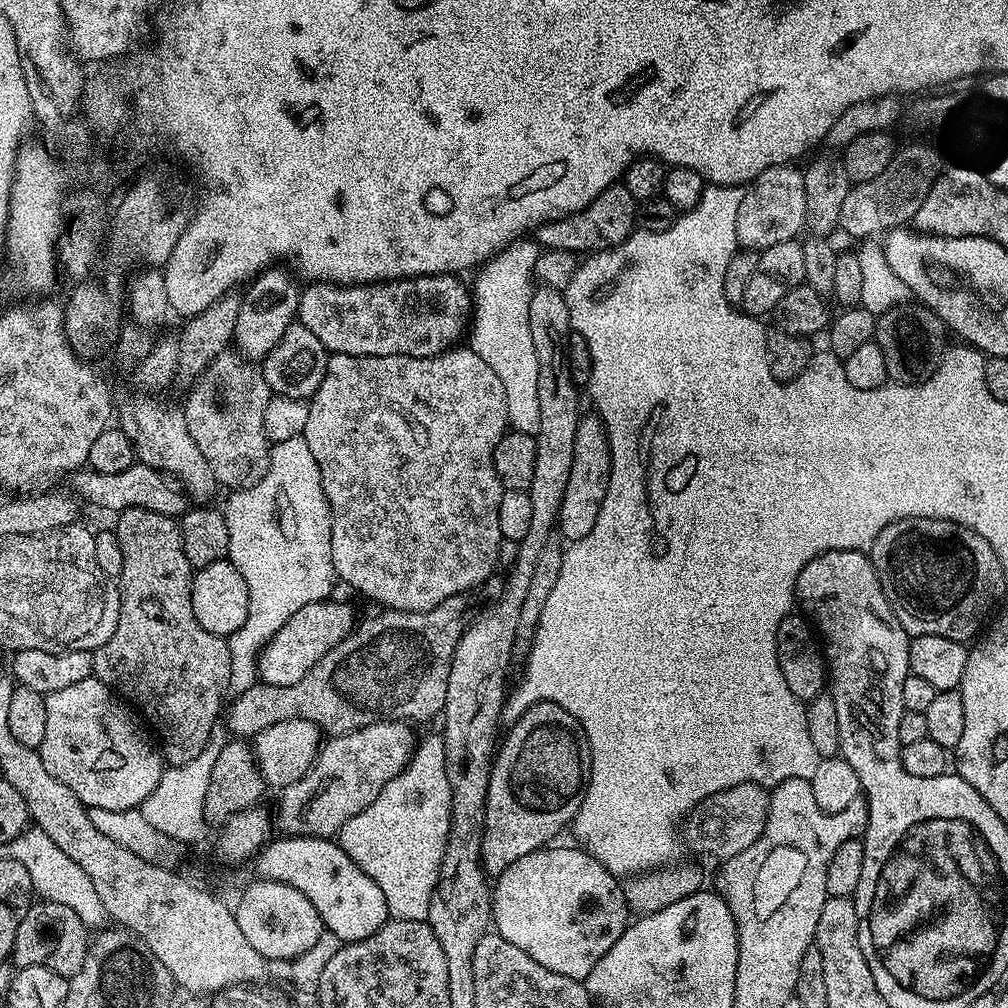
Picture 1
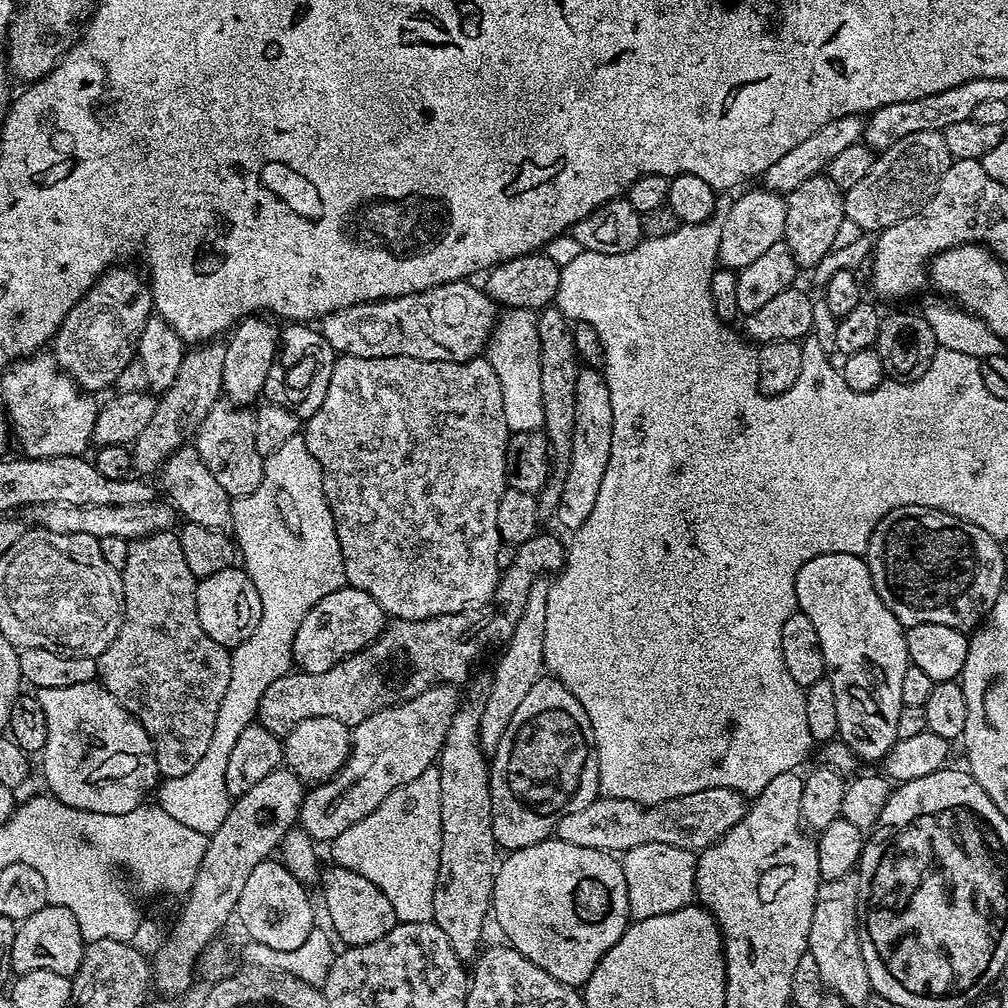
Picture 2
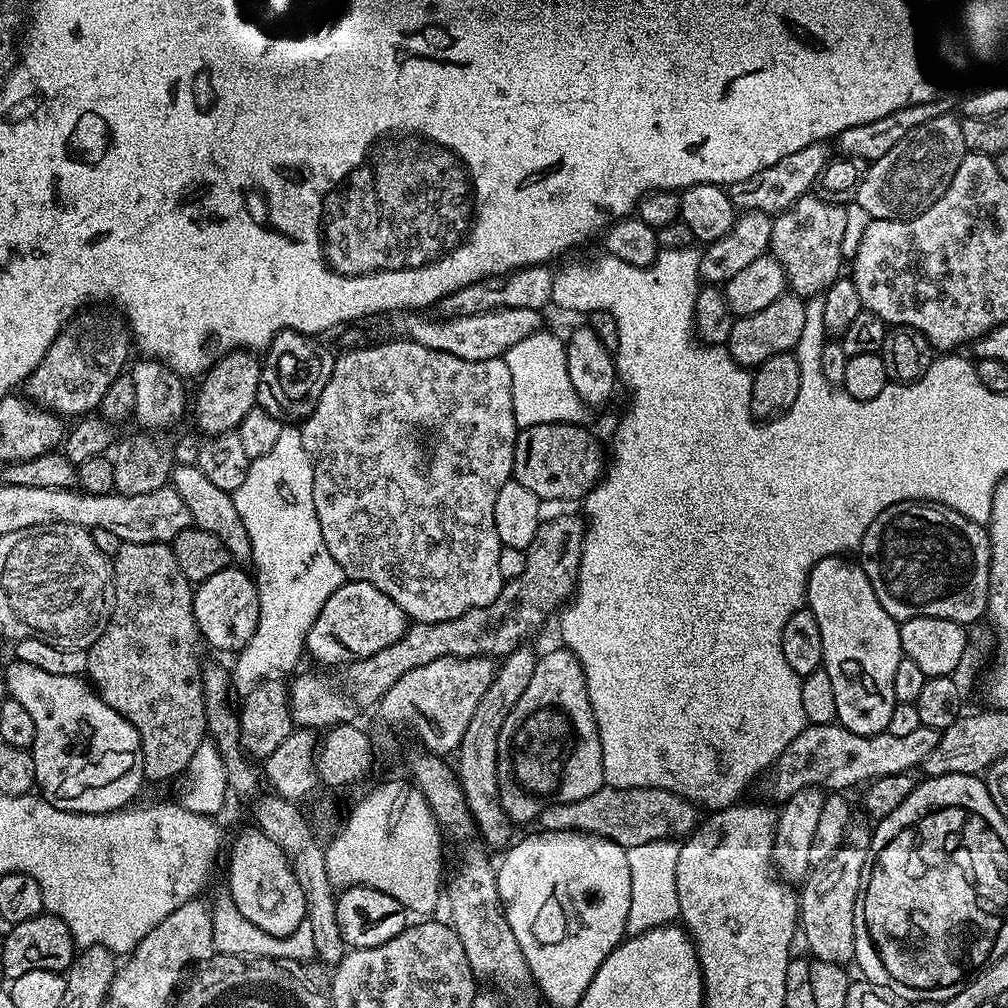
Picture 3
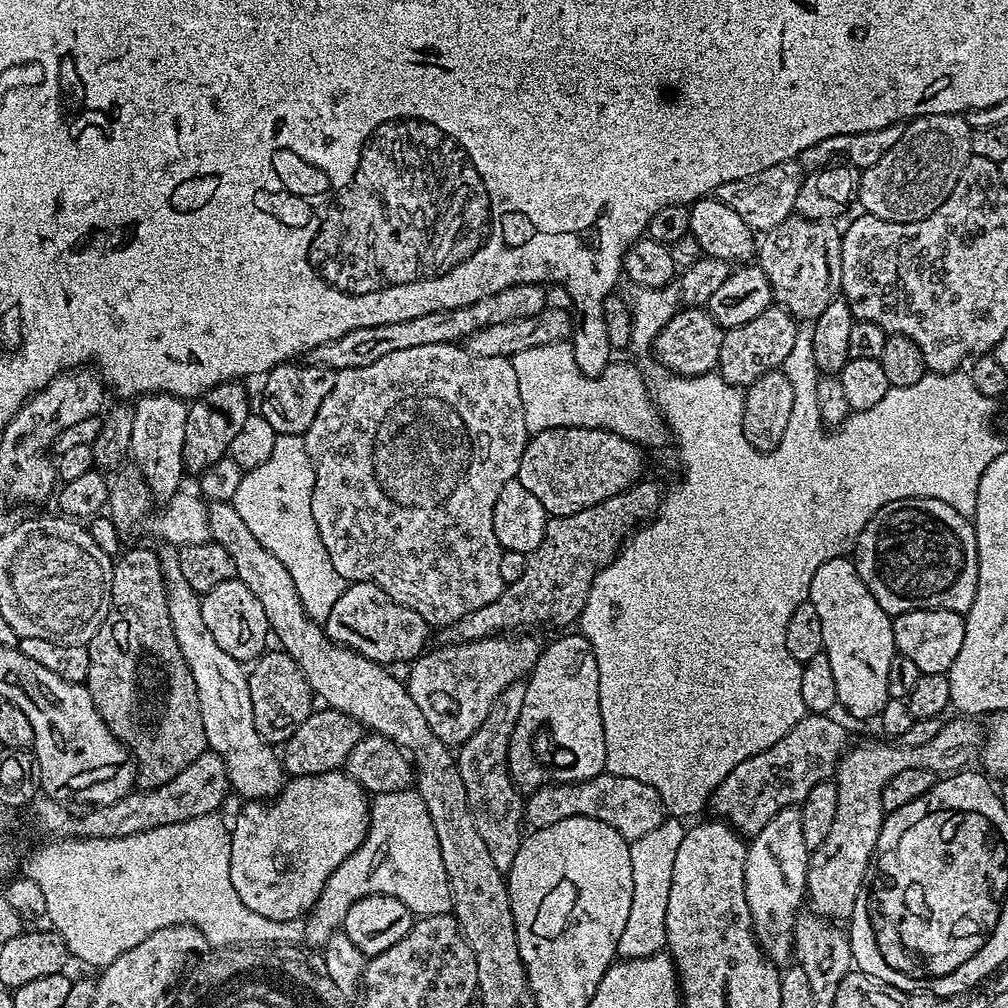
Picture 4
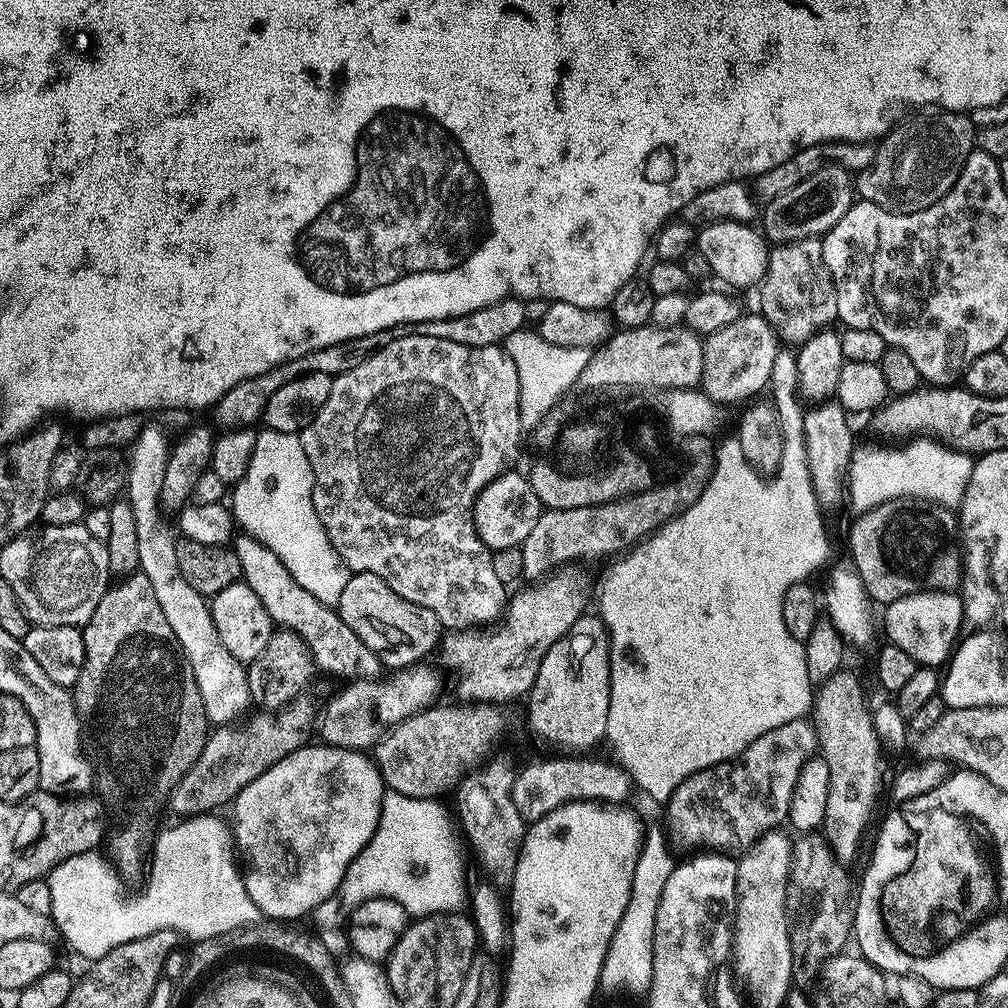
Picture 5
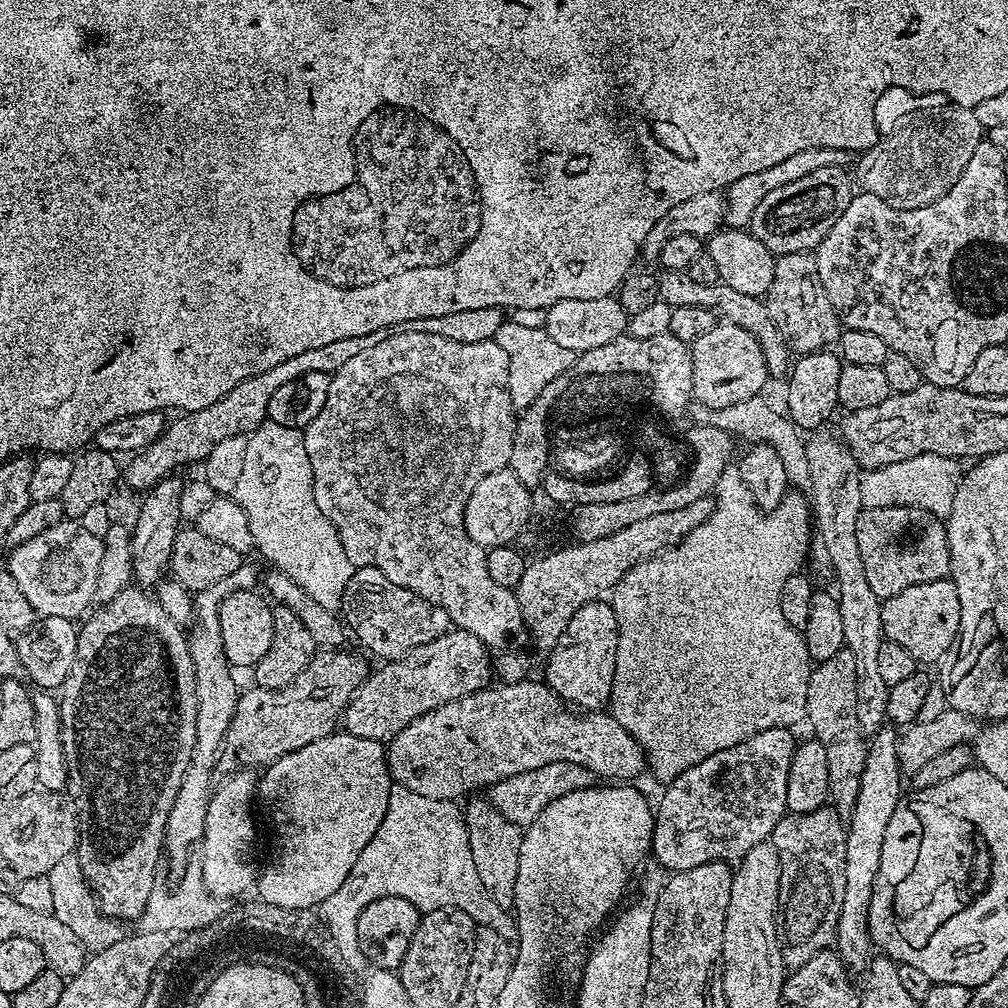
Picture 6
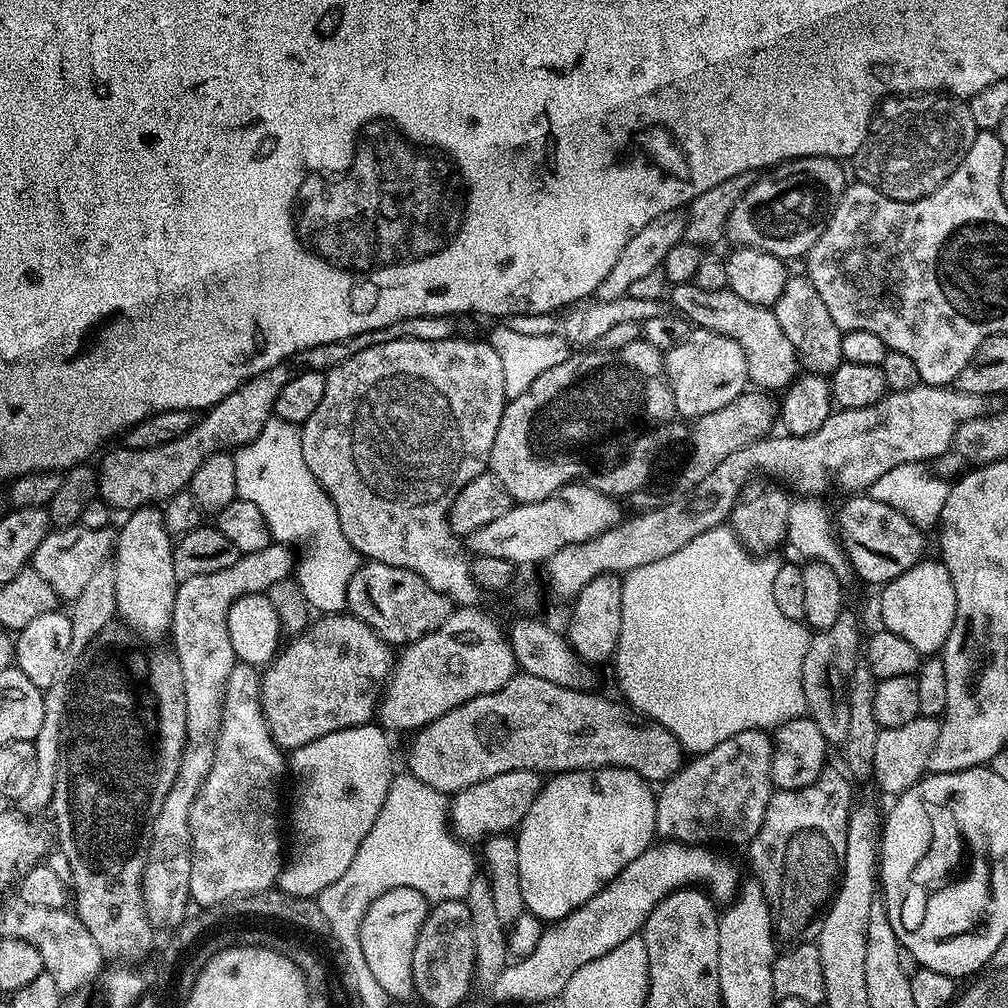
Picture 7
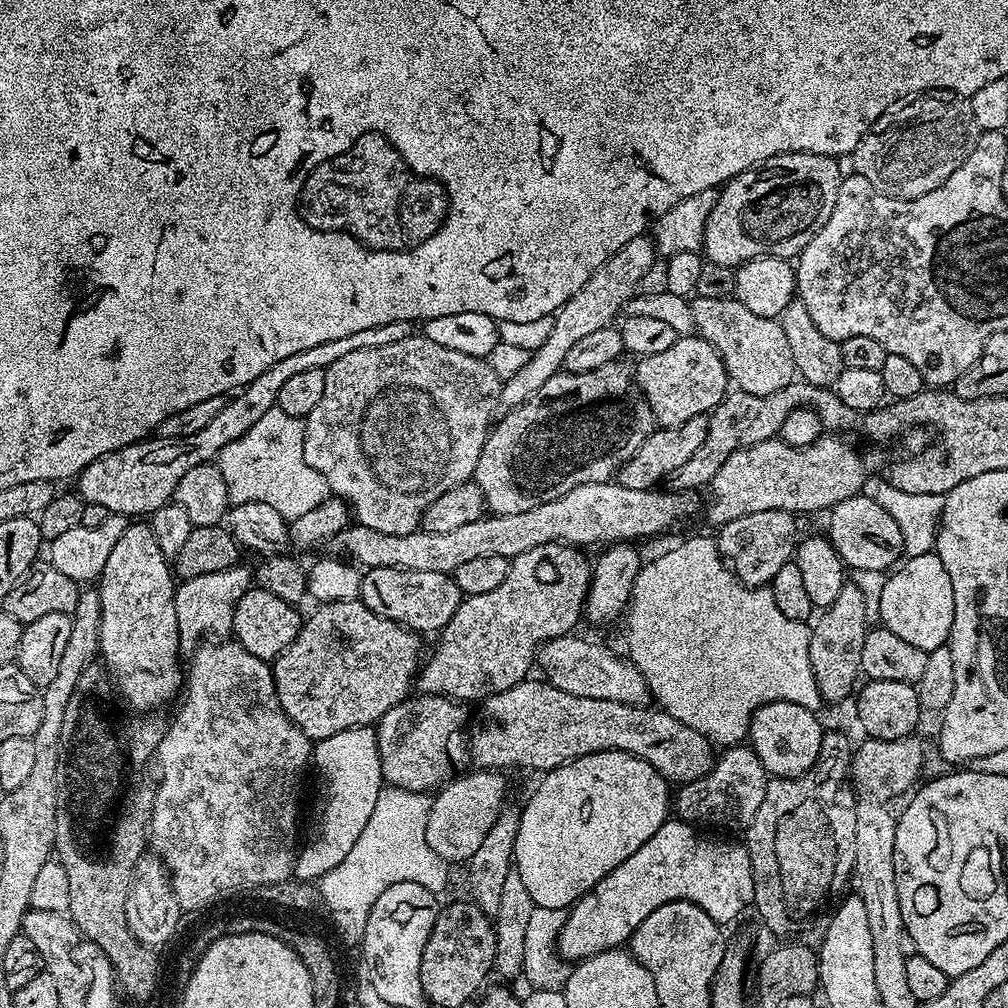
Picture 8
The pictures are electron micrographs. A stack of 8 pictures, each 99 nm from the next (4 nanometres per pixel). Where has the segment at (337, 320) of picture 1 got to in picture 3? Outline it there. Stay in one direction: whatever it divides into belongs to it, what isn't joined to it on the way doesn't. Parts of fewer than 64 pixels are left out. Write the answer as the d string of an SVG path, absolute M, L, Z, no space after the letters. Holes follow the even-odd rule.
M503 308L493 312L479 312L469 316L449 316L435 318L436 320L423 320L423 315L408 314L403 317L404 332L407 339L415 344L438 350L446 354L454 354L454 358L467 360L489 360L501 358L522 338L530 338L530 334L541 331L545 327L545 313L539 308L522 310L521 308Z

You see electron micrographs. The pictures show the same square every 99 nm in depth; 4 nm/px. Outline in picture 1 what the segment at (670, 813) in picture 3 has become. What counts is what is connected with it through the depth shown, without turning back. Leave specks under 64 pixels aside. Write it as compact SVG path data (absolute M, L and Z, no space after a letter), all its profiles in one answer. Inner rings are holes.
M739 784L705 798L687 817L686 840L696 852L717 856L723 862L734 854L742 854L762 834L770 810L771 795L763 784Z

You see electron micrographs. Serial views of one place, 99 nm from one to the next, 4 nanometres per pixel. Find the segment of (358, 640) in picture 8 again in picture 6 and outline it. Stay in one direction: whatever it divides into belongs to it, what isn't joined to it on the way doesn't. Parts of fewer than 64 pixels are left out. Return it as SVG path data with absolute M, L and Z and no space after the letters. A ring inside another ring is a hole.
M320 650L313 656L311 662L285 688L258 688L249 687L248 693L241 695L236 702L236 716L232 720L231 735L240 736L244 743L244 756L252 764L267 766L273 760L282 758L294 750L302 750L302 746L310 746L310 742L318 742L318 738L326 738L337 731L348 707L358 689L364 685L370 675L370 667L360 656L344 650Z

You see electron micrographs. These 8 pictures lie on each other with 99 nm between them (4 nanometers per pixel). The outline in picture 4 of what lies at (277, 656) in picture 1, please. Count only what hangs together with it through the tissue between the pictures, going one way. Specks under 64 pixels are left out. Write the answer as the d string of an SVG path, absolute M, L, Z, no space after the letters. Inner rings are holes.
M367 582L349 583L342 598L334 602L334 610L330 610L322 627L328 637L337 644L353 648L358 654L373 660L375 664L385 666L400 664L403 660L411 662L429 647L430 625L422 618L422 614L410 610L410 606L394 602L394 598L386 594L386 590Z

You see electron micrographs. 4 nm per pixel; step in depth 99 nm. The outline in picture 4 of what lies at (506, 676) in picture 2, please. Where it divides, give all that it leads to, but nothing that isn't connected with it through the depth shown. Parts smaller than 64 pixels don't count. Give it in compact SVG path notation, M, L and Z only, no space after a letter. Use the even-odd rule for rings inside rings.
M517 682L506 686L506 690L498 694L494 706L490 706L490 714L486 714L482 726L478 726L470 739L459 745L456 756L456 765L466 785L466 798L470 802L474 826L478 826L478 835L482 837L494 866L498 866L498 870L505 874L510 866L514 866L514 857L518 855L522 839L520 824L525 823L522 792L513 782L508 769L508 743L525 702L526 683Z

